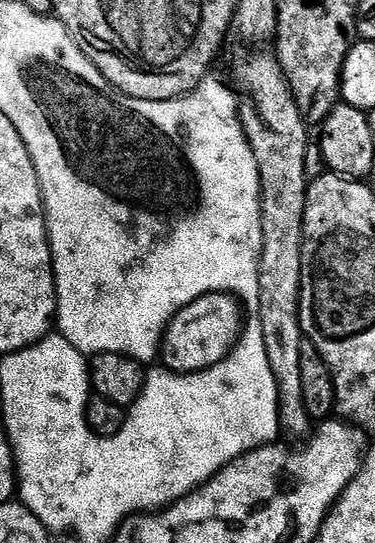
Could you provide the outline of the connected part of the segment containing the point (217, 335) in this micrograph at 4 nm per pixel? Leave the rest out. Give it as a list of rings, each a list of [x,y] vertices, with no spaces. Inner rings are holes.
[[[205,294],[196,299],[174,316],[166,327],[166,333],[162,336],[162,349],[160,362],[167,370],[175,370],[177,374],[195,374],[197,370],[207,370],[216,364],[220,364],[229,356],[233,347],[239,340],[243,330],[244,311],[239,299],[233,294]]]

